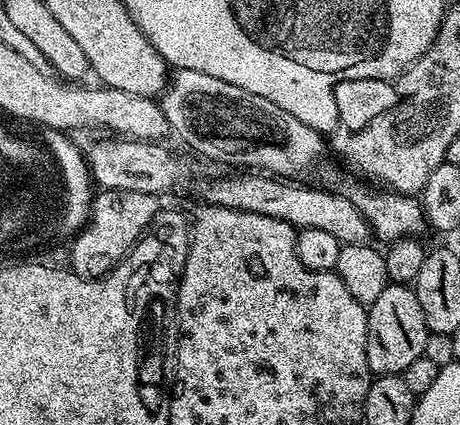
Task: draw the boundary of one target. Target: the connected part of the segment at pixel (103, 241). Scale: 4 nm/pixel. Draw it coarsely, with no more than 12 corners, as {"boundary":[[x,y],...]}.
{"boundary":[[101,189],[70,242],[71,271],[102,278],[153,225],[157,195]]}

